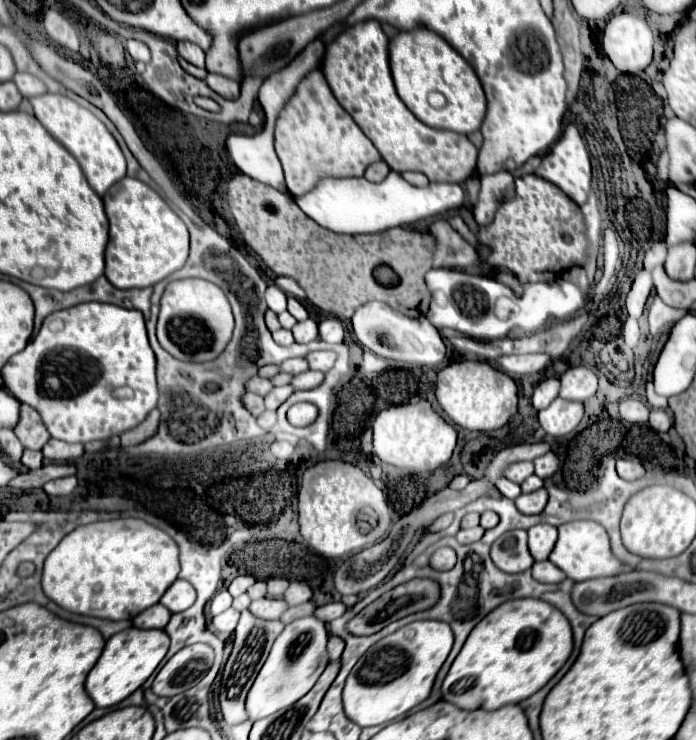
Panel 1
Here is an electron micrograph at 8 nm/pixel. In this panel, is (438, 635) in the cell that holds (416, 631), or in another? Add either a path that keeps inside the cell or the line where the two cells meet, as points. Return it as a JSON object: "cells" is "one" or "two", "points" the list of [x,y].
{"cells":"one","points":[[427,637]]}

